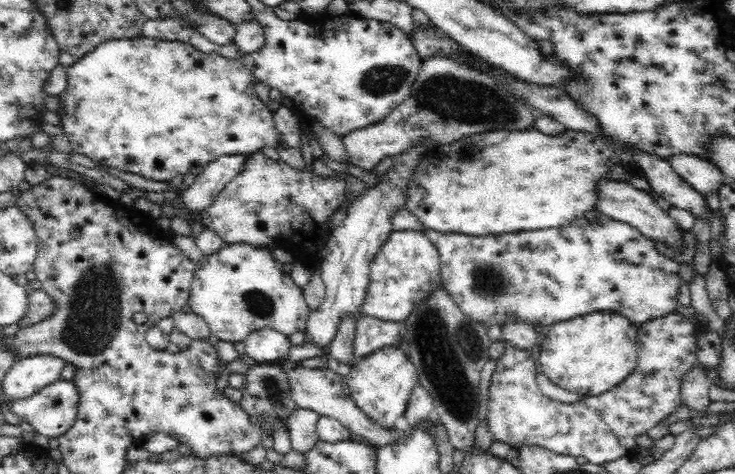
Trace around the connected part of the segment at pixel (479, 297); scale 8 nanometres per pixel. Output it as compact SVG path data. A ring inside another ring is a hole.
M596 209L588 212L586 218L578 218L574 220L570 226L564 228L548 228L544 230L535 230L530 232L515 232L510 234L496 236L468 236L454 231L438 232L434 229L426 229L424 231L428 240L434 245L439 255L439 271L441 274L441 282L446 290L452 295L454 302L462 309L464 314L470 316L474 320L480 321L482 325L498 324L499 326L506 319L516 319L516 321L524 320L534 325L541 325L547 329L551 324L570 320L573 316L582 316L589 312L608 311L620 313L632 324L638 328L647 320L655 319L664 314L677 312L680 310L678 301L678 292L680 292L680 284L682 279L678 273L680 272L679 263L669 259L654 249L655 241L642 236L635 228L632 228L625 222L612 220L609 216L599 213Z

